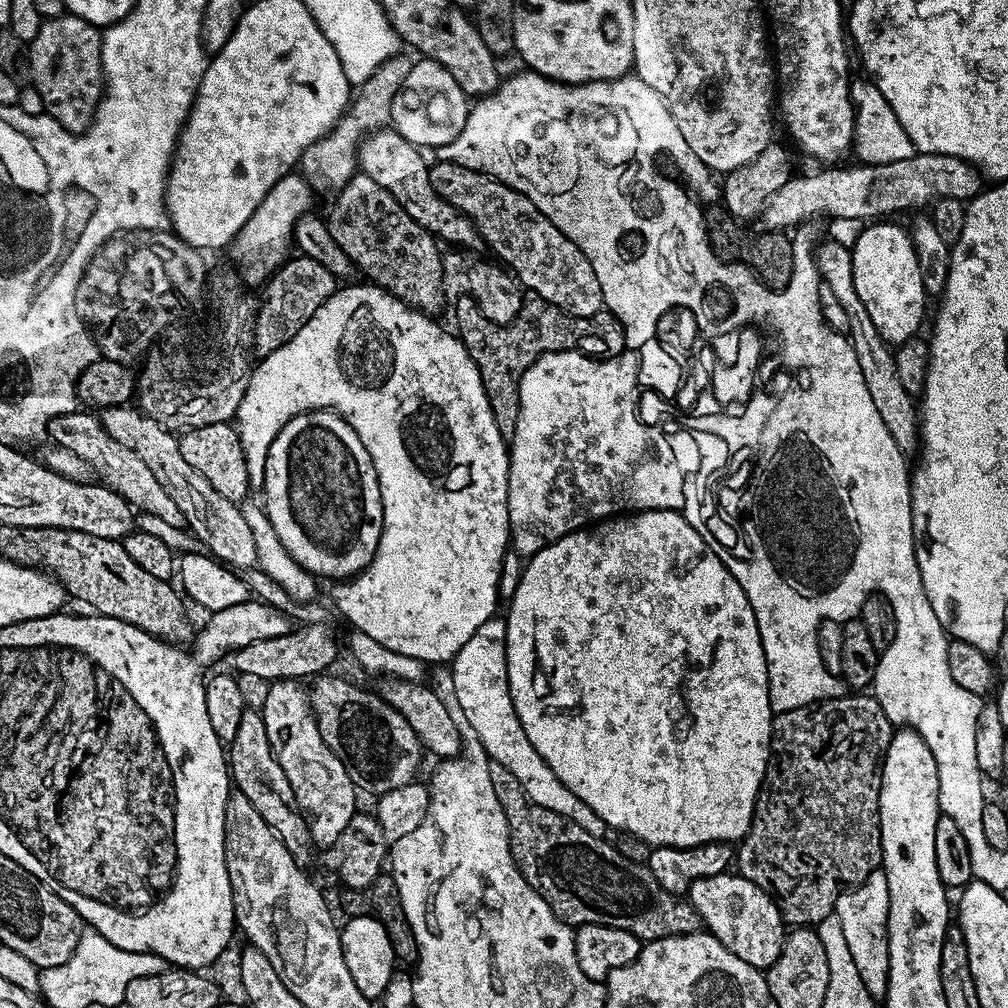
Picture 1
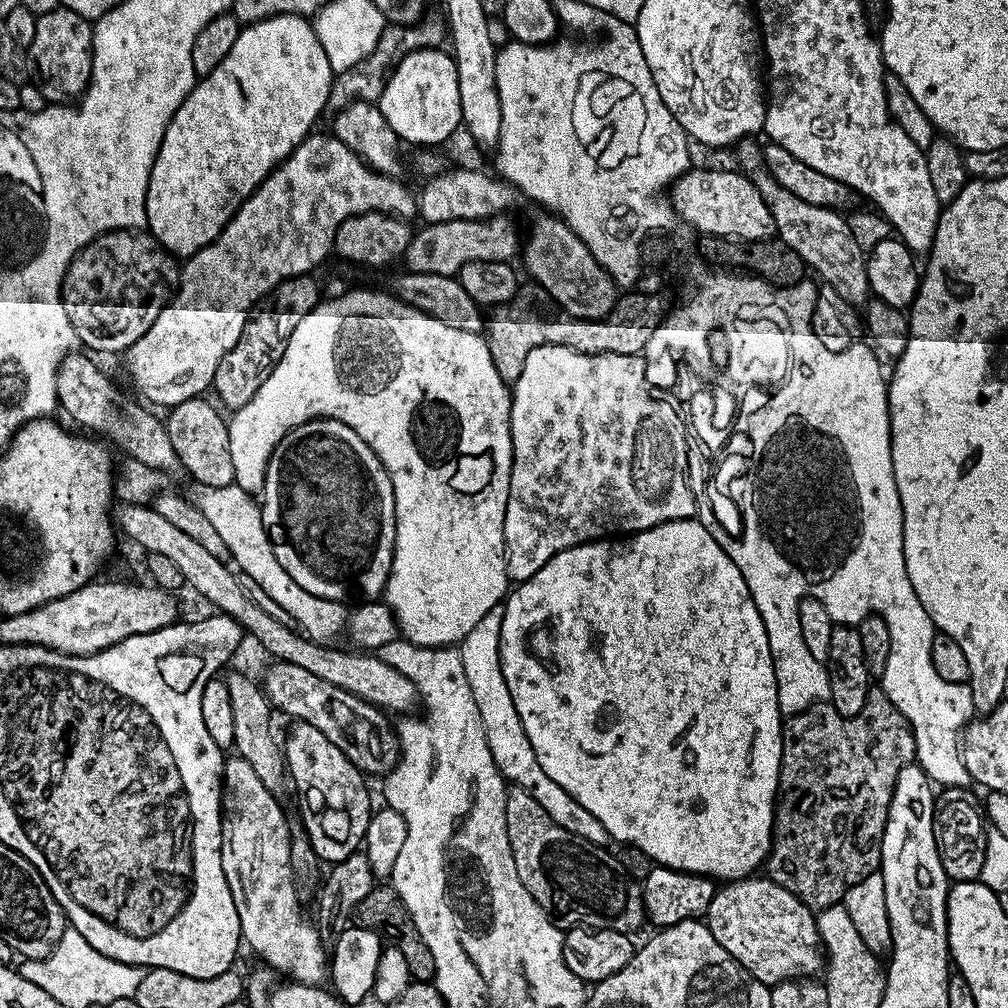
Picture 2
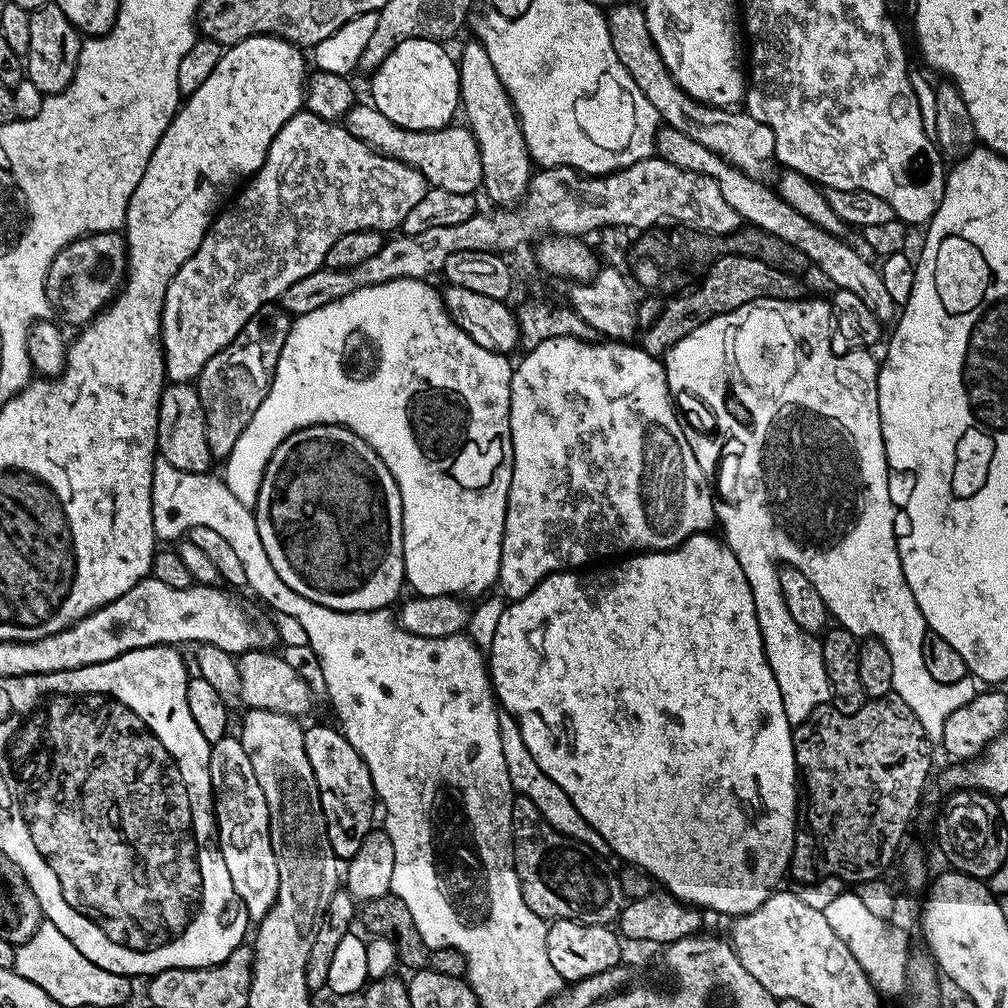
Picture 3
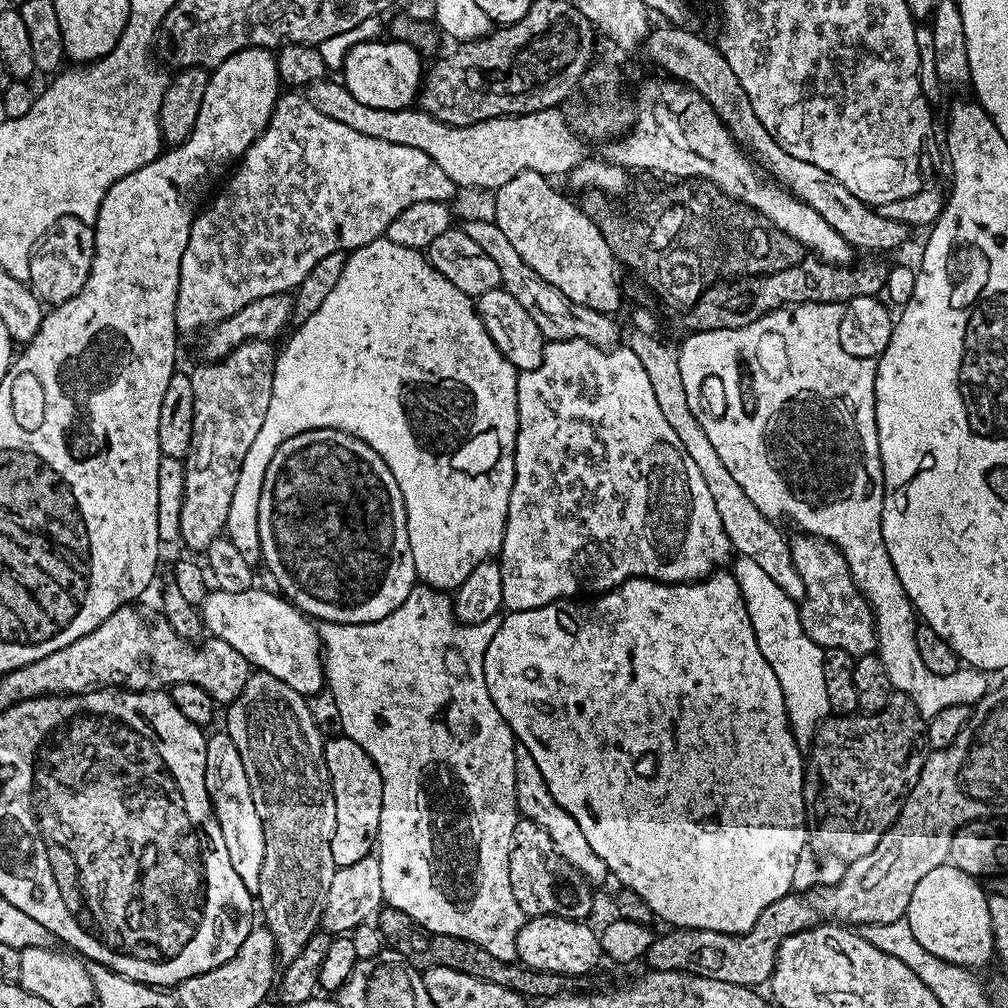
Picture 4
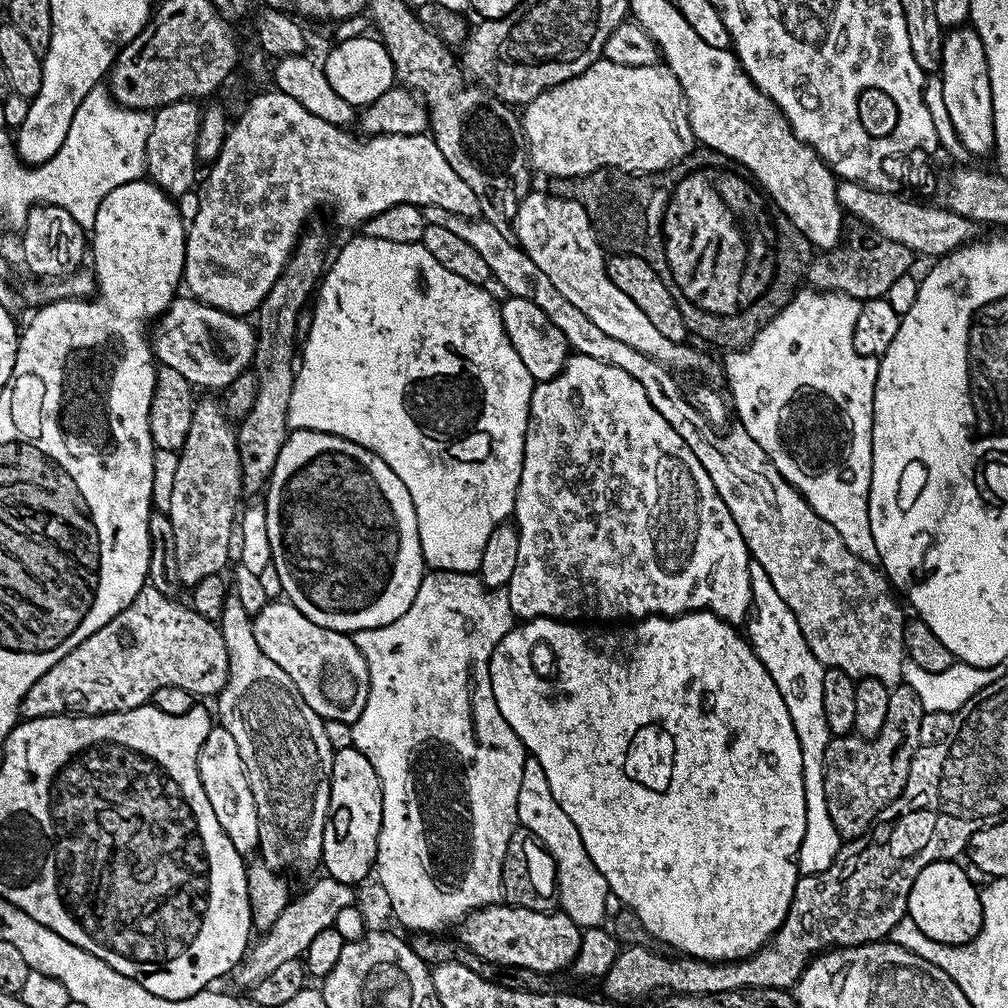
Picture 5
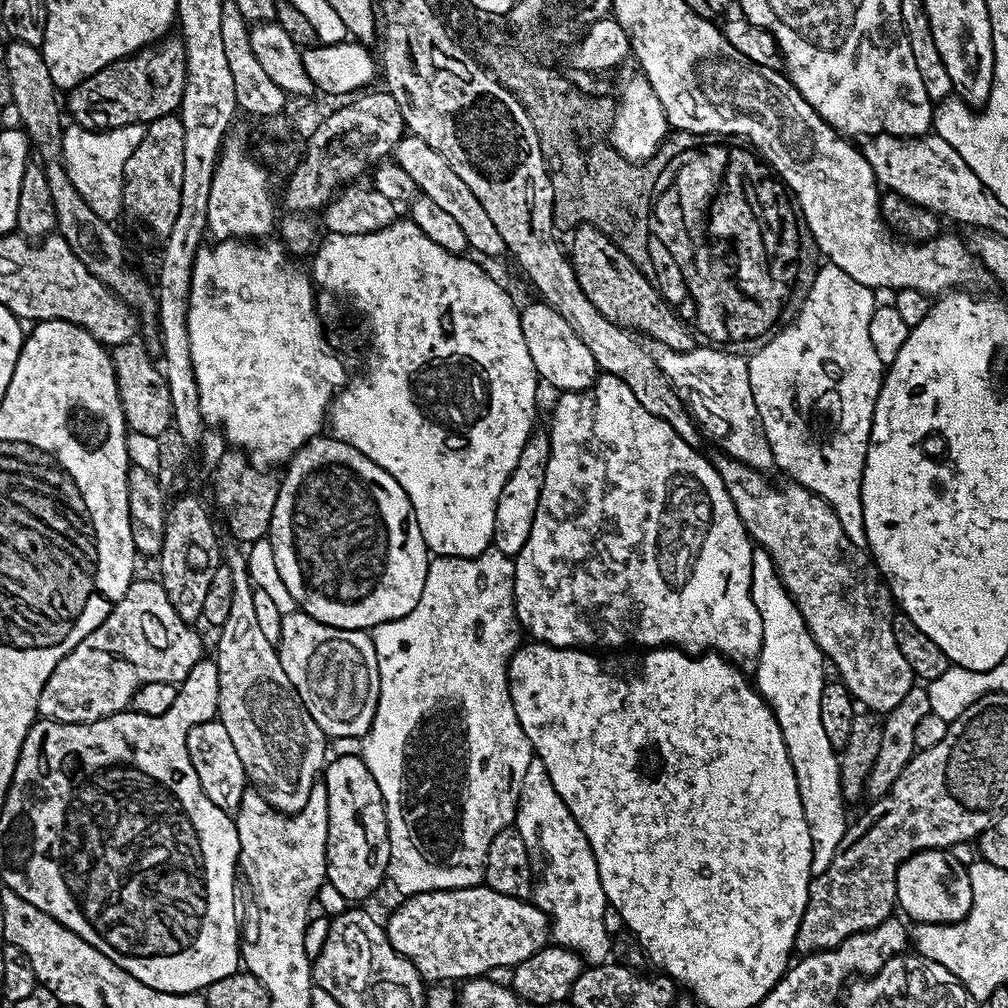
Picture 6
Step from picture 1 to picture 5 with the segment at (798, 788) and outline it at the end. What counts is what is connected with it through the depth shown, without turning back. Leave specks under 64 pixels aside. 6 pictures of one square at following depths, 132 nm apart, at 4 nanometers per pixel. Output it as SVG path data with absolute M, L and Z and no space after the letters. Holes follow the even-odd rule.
M900 683L890 691L886 722L873 740L864 740L855 734L829 739L824 755L826 806L830 809L830 819L844 840L856 840L865 835L881 810L902 794L910 774L910 762L922 747L918 730L924 713L918 694L914 694L908 684Z

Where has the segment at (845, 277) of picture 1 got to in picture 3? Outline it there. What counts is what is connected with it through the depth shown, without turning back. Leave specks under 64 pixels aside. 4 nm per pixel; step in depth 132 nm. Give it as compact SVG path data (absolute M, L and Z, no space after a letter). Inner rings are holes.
M639 3L620 4L613 12L609 11L607 17L618 59L626 70L630 70L630 78L634 78L638 90L650 98L650 106L658 110L661 121L698 142L698 146L706 146L706 150L718 154L750 178L763 181L776 160L774 130L755 120L746 110L713 108L711 104L700 104L685 94L674 82L670 70L666 70L666 62L662 62L662 54L658 54L654 38L650 38L650 26L646 26L646 14Z

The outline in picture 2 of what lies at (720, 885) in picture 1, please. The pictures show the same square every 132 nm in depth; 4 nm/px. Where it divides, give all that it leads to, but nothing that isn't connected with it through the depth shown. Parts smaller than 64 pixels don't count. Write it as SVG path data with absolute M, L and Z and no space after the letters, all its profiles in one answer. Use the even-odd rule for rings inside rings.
M756 879L733 880L717 887L706 913L710 934L714 934L718 946L722 946L722 950L726 950L726 954L730 954L758 982L771 986L784 980L815 977L816 971L825 967L826 953L820 943L813 909L807 908L798 897L790 894L790 890L772 880Z

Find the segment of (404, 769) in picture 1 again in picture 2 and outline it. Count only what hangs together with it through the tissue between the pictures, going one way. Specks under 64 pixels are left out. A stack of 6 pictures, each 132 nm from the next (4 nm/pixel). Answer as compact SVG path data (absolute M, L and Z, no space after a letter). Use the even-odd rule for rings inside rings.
M285 660L269 664L272 665L264 672L262 687L277 713L285 712L292 716L288 718L293 721L304 720L314 726L314 730L322 730L322 734L326 734L326 738L330 738L330 742L350 758L359 772L377 778L391 772L400 759L400 737L381 709L338 686L330 686L330 682L310 674L310 670L302 670L302 666L294 666Z

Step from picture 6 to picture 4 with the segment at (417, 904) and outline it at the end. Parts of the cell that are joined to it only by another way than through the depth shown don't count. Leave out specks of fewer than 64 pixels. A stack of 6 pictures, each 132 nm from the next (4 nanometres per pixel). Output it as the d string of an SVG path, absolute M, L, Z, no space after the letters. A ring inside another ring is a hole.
M534 916L521 928L516 939L519 963L543 972L557 972L563 976L588 976L591 968L602 960L600 938L591 923L567 920L561 916Z

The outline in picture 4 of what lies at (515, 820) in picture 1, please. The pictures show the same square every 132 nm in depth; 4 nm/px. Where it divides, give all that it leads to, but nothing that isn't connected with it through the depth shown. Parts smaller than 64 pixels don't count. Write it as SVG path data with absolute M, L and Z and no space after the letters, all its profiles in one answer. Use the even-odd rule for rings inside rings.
M517 819L510 846L510 890L518 898L518 906L525 917L561 916L567 920L589 919L592 912L593 885L581 872L577 872L550 842L550 834L532 820Z

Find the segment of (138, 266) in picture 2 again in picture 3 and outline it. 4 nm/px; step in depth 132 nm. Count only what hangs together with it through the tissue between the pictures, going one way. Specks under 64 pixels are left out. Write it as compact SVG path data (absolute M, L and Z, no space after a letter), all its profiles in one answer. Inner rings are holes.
M91 232L88 236L79 236L56 255L54 262L50 262L50 270L46 274L46 298L49 309L53 313L57 312L65 325L89 324L103 308L108 307L116 299L126 279L127 271L128 246L124 243L124 237L120 232Z

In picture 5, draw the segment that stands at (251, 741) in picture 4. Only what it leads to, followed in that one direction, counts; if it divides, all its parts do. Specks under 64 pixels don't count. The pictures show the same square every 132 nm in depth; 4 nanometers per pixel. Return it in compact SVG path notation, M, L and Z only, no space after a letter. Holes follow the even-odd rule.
M228 595L218 621L226 642L228 677L226 686L215 697L215 715L219 727L230 730L234 743L238 745L238 754L242 754L250 794L254 794L254 806L258 810L259 859L273 870L284 870L280 868L288 868L291 864L301 864L304 868L316 864L317 867L322 860L322 838L330 806L334 743L324 729L327 728L325 721L306 706L302 694L298 694L294 682L290 682L290 674L286 674L286 670L277 666L267 654L262 654L262 646L258 646L258 638L254 638L252 621L239 598Z

